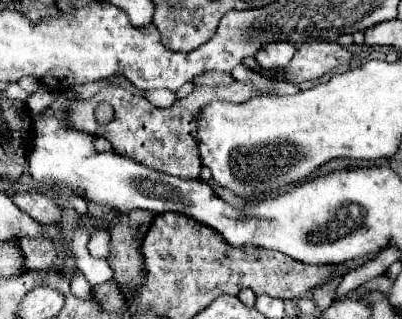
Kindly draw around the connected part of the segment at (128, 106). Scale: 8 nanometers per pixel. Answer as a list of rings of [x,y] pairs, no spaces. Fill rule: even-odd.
[[[233,82],[229,86],[195,86],[189,96],[177,100],[173,106],[157,108],[151,102],[147,102],[141,94],[133,94],[131,90],[127,90],[119,84],[109,84],[107,88],[103,88],[101,92],[97,92],[95,96],[87,98],[87,100],[71,102],[67,106],[67,110],[63,112],[63,118],[65,118],[67,126],[71,126],[75,130],[83,130],[91,136],[103,136],[105,140],[111,142],[111,146],[117,154],[127,156],[135,162],[141,162],[155,172],[173,174],[173,176],[179,176],[185,180],[195,180],[195,178],[199,178],[199,170],[201,170],[199,148],[195,142],[195,116],[197,116],[199,108],[215,98],[227,100],[227,102],[247,102],[247,100],[251,100],[255,96],[263,96],[263,94],[273,96],[275,92],[273,90],[263,92],[251,82]],[[99,102],[109,102],[115,110],[115,118],[105,126],[97,124],[93,118],[93,110]]]

